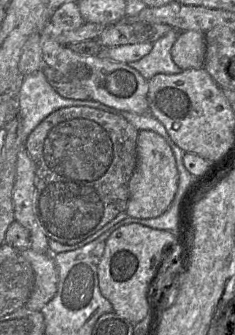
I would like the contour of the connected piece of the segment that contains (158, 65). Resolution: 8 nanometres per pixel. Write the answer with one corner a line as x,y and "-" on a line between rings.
172,29
153,43
153,49
148,55
138,61
126,64
136,69
147,80
160,73
178,74
182,72
183,70
175,64
171,55
171,49
180,32
183,31

